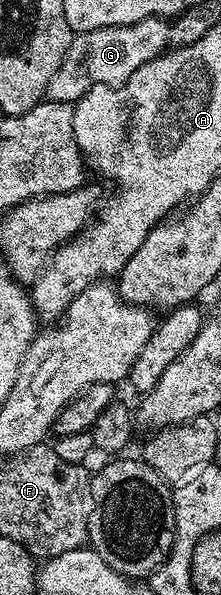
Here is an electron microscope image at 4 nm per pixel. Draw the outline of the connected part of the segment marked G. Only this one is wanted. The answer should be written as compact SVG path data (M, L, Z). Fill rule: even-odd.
M159 17L143 19L121 27L103 27L93 31L81 31L75 36L58 69L50 81L47 98L53 103L75 104L94 85L119 87L130 77L130 73L142 69L146 61L163 55L169 46L169 20Z

